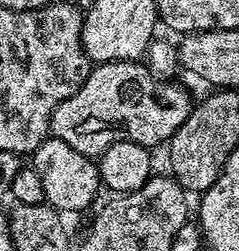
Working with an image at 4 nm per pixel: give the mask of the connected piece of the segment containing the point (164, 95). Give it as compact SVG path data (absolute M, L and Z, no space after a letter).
M122 60L121 62L105 62L96 64L88 71L85 82L65 102L57 106L51 115L50 135L61 142L69 142L73 150L86 156L97 158L113 142L132 140L152 150L158 144L166 145L171 136L189 118L193 107L193 99L179 84L170 84L167 78L160 78L152 72L146 63L139 60Z

